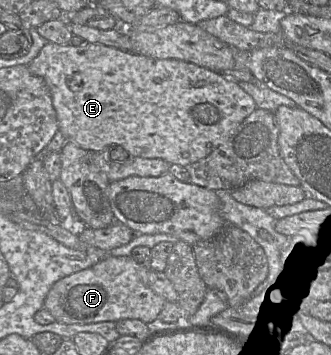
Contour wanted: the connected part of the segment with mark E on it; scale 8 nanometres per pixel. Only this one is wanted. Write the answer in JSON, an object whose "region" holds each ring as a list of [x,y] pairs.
{"region":[[[48,41],[27,66],[32,74],[43,78],[49,88],[52,104],[57,114],[59,131],[67,141],[71,141],[88,151],[102,151],[110,146],[121,146],[132,157],[161,158],[170,164],[189,166],[205,158],[215,148],[226,142],[240,123],[257,108],[254,99],[240,87],[238,82],[220,73],[191,62],[179,59],[152,58],[101,43],[86,42],[81,46],[74,46]]]}

